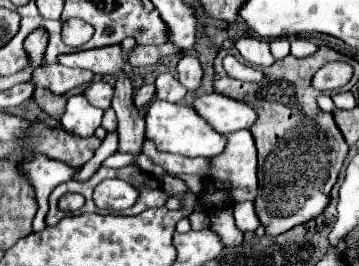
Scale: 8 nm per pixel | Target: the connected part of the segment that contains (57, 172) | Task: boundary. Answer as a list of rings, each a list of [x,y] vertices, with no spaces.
[[[27,156],[19,168],[21,168],[21,172],[25,172],[29,176],[29,182],[35,188],[39,210],[33,220],[33,232],[41,232],[45,228],[47,198],[49,198],[51,190],[57,184],[71,180],[75,170],[71,166],[61,164],[61,162],[51,162],[47,156]]]

